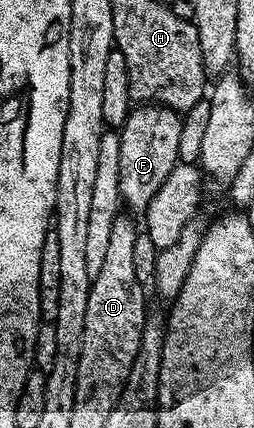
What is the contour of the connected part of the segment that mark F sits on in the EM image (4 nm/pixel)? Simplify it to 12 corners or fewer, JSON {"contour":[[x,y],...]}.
{"contour":[[131,109],[118,134],[120,192],[144,212],[179,165],[182,118]]}

